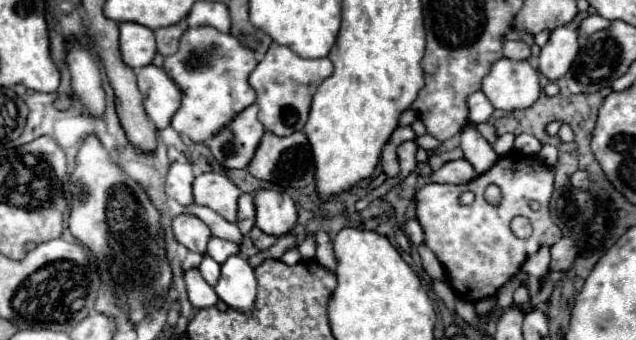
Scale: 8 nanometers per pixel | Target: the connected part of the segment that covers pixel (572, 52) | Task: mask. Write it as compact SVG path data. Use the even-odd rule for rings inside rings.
M558 27L550 35L548 43L542 47L538 57L538 71L548 77L550 81L556 81L564 77L578 55L578 35L572 27Z

